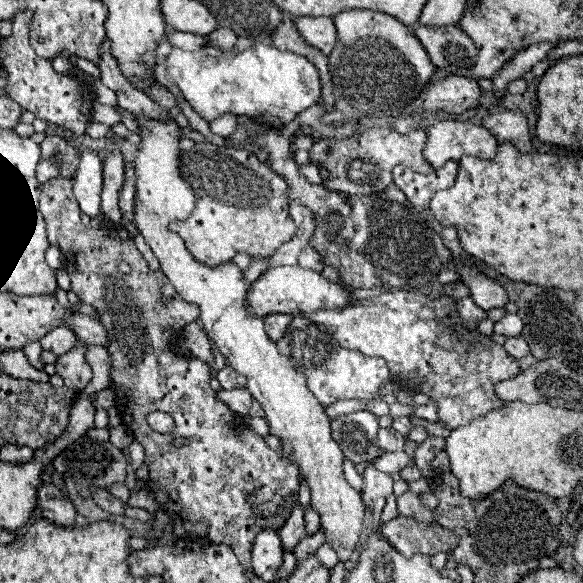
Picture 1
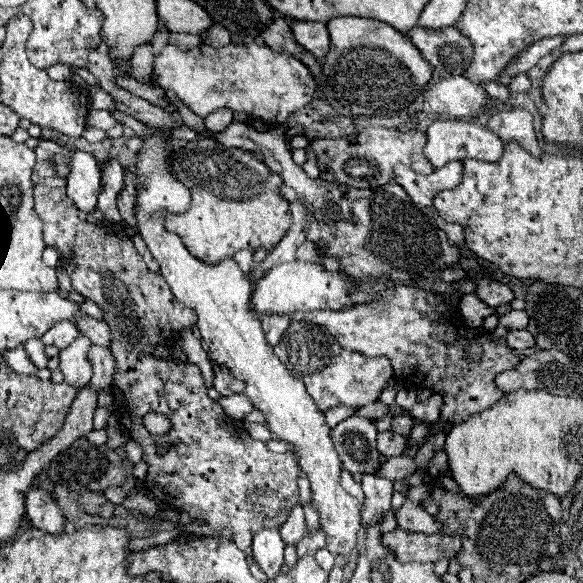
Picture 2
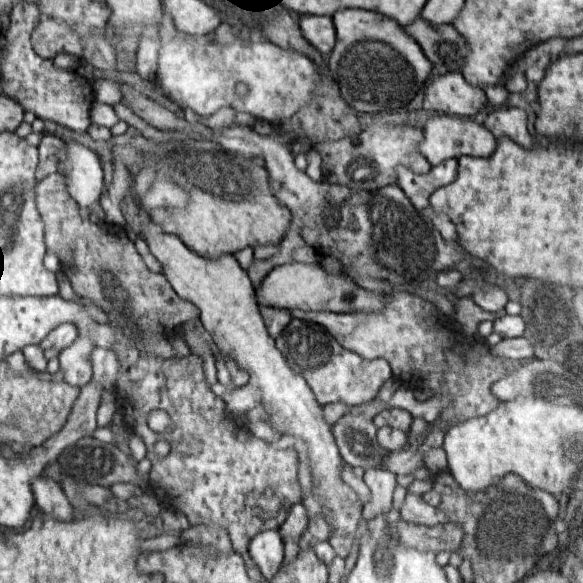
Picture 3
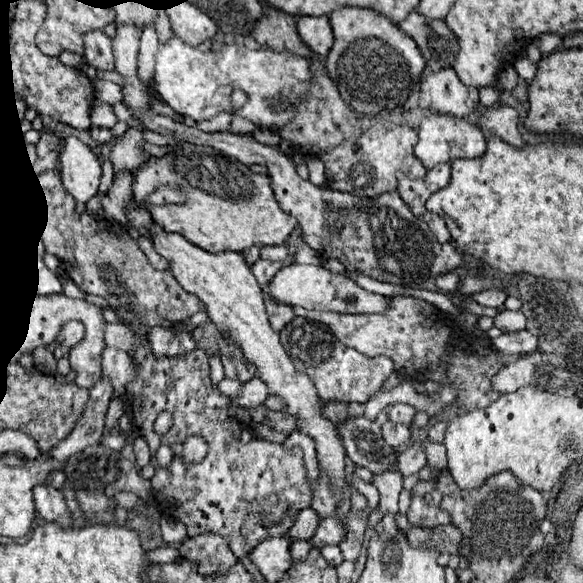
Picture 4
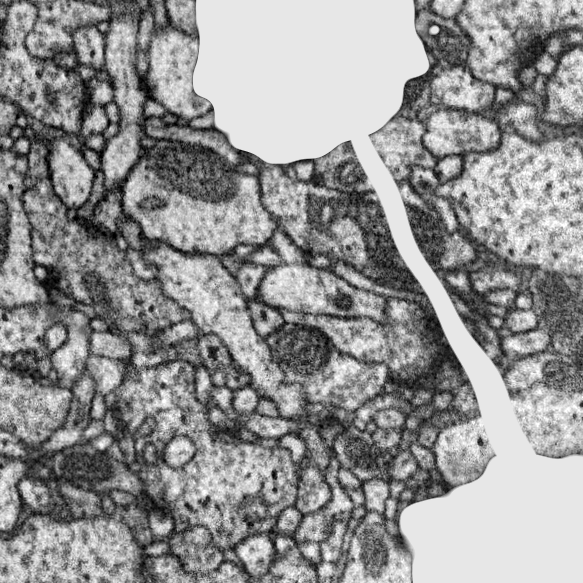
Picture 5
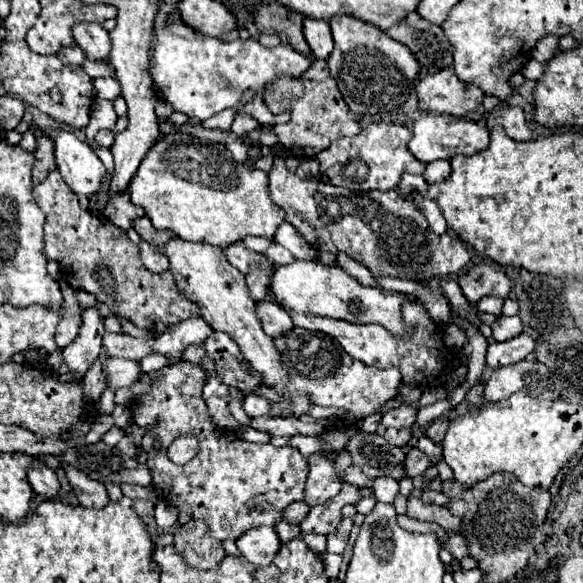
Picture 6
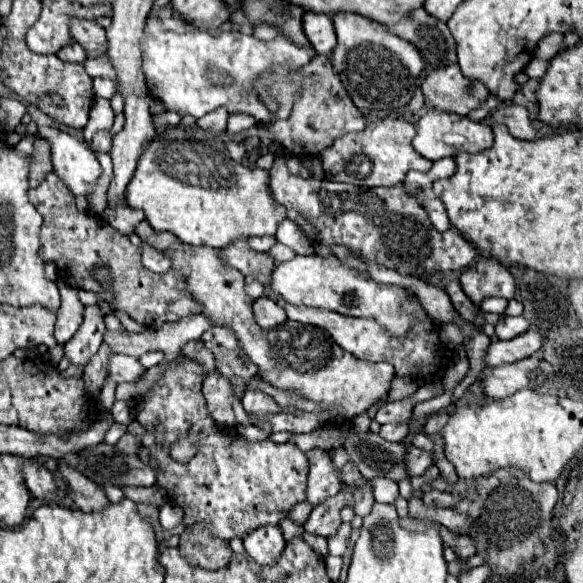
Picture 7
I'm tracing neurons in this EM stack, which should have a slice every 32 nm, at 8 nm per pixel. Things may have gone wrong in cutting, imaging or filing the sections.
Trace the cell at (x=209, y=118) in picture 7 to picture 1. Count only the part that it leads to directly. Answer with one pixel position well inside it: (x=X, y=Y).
(x=221, y=126)

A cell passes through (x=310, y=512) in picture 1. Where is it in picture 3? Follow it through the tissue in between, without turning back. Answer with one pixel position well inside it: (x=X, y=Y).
(x=313, y=501)

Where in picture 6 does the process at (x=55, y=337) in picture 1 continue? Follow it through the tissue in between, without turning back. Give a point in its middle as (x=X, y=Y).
(x=73, y=312)

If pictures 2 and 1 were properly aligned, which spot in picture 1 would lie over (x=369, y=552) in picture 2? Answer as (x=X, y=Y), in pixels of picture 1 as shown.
(x=372, y=542)

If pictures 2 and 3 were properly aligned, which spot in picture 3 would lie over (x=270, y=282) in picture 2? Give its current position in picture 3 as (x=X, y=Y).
(x=271, y=281)

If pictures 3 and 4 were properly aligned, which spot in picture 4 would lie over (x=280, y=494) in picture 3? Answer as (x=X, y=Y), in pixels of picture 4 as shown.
(x=286, y=500)

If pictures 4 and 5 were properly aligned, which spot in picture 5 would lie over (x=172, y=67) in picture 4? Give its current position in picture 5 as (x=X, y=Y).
(x=170, y=63)

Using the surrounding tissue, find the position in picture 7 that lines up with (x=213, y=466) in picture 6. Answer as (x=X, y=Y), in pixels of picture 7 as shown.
(x=217, y=464)

